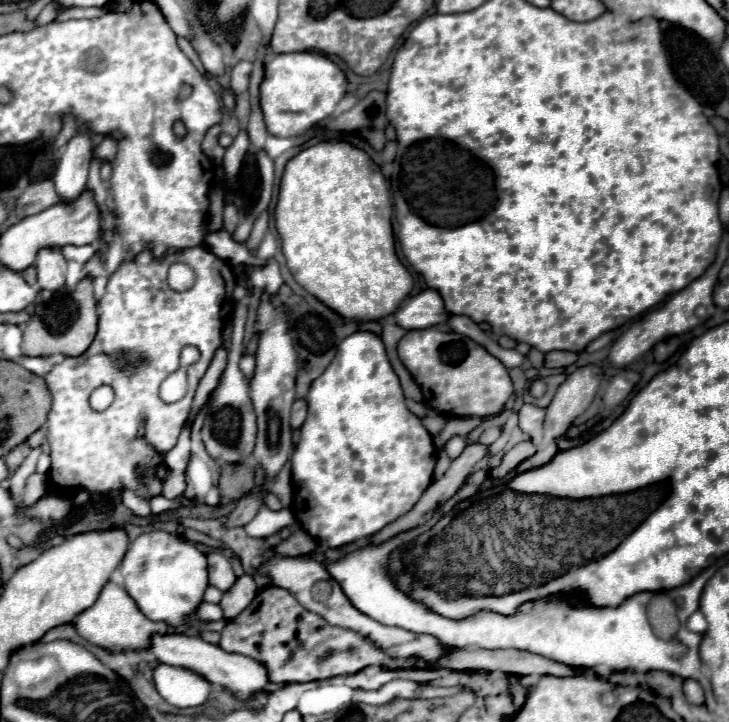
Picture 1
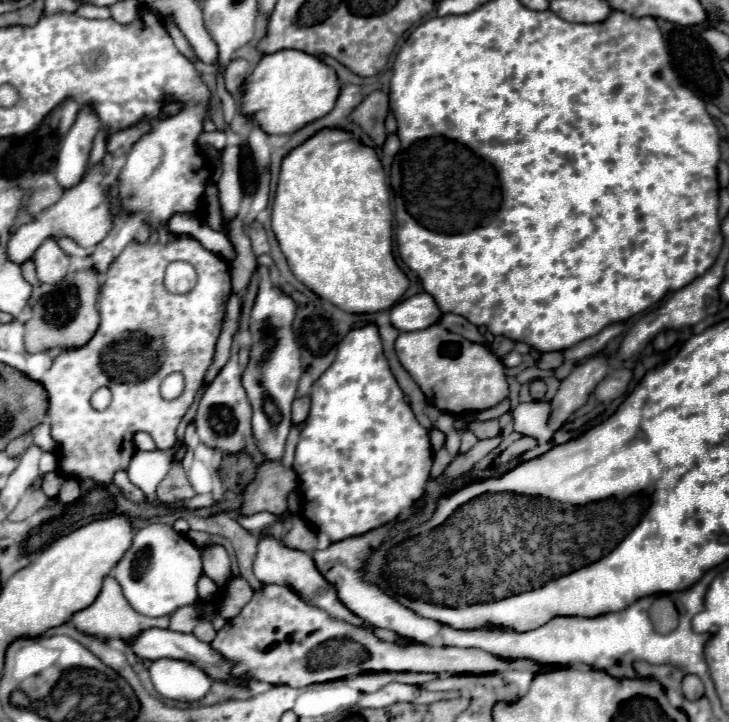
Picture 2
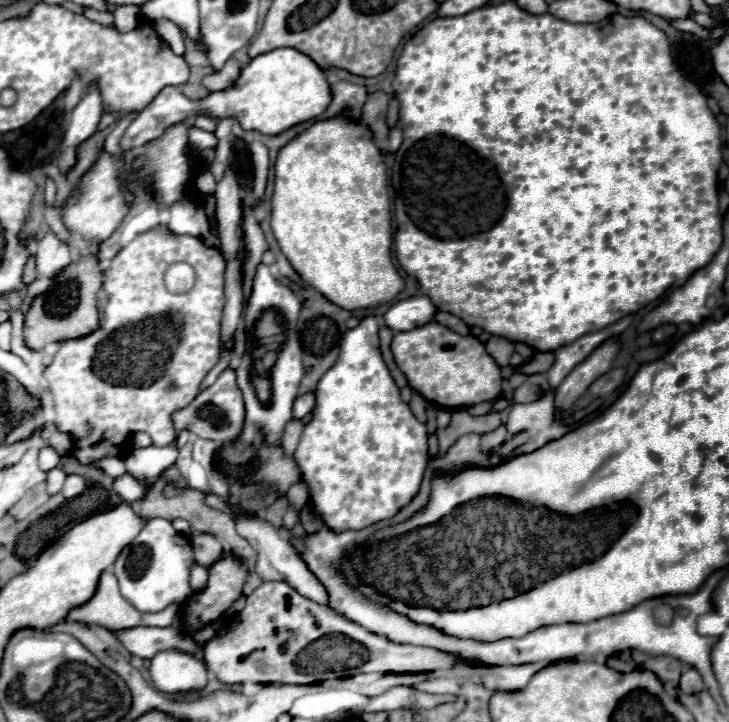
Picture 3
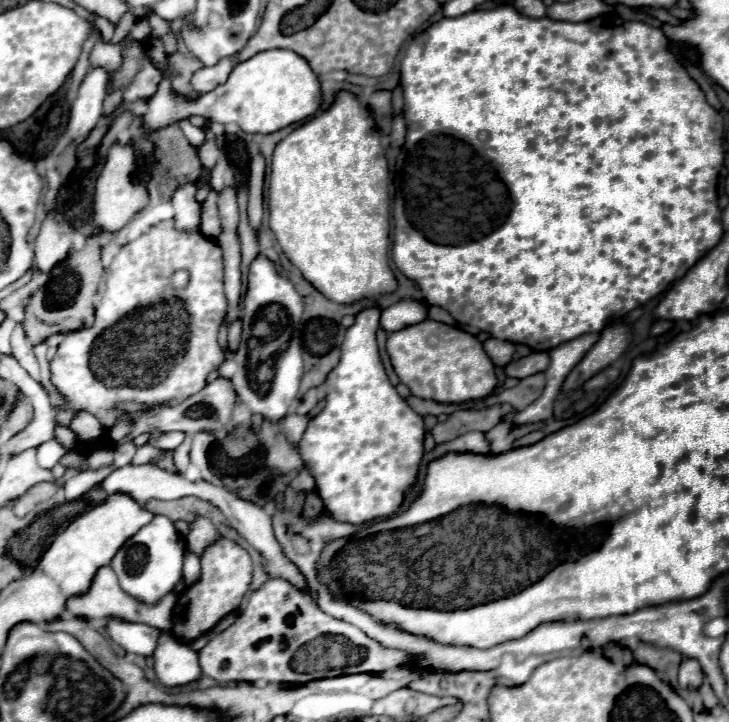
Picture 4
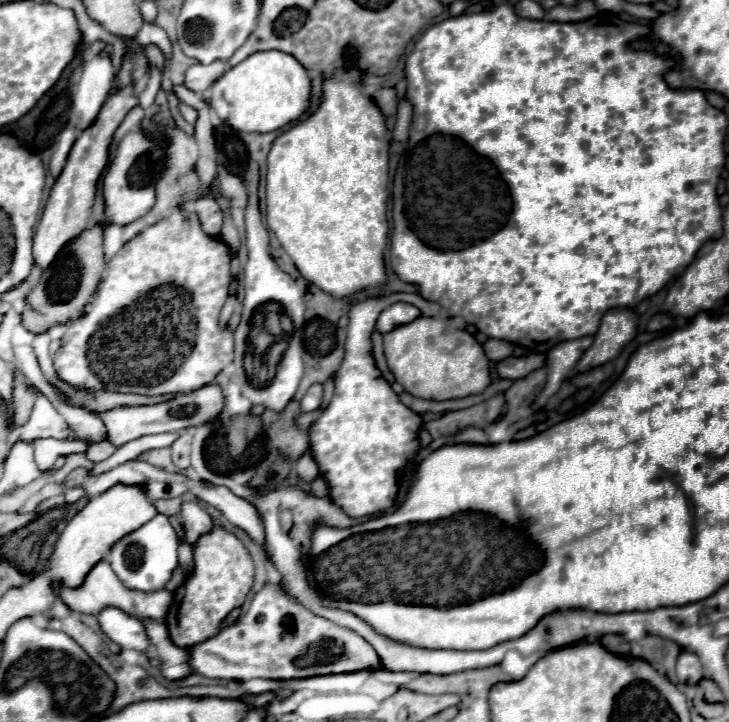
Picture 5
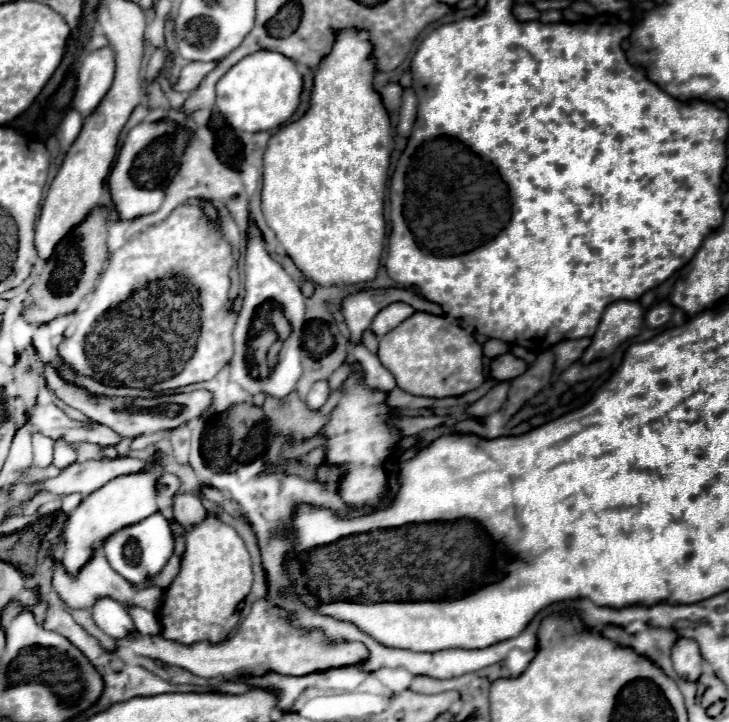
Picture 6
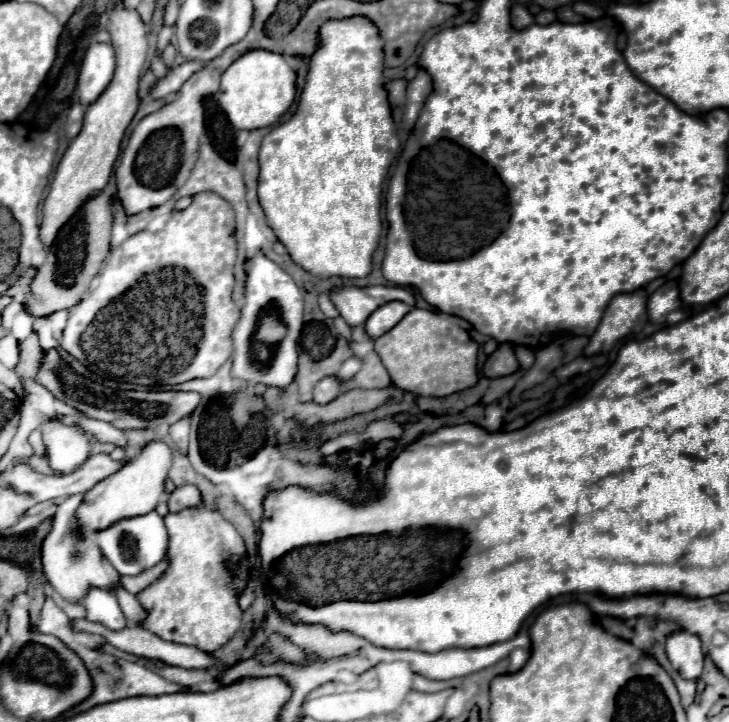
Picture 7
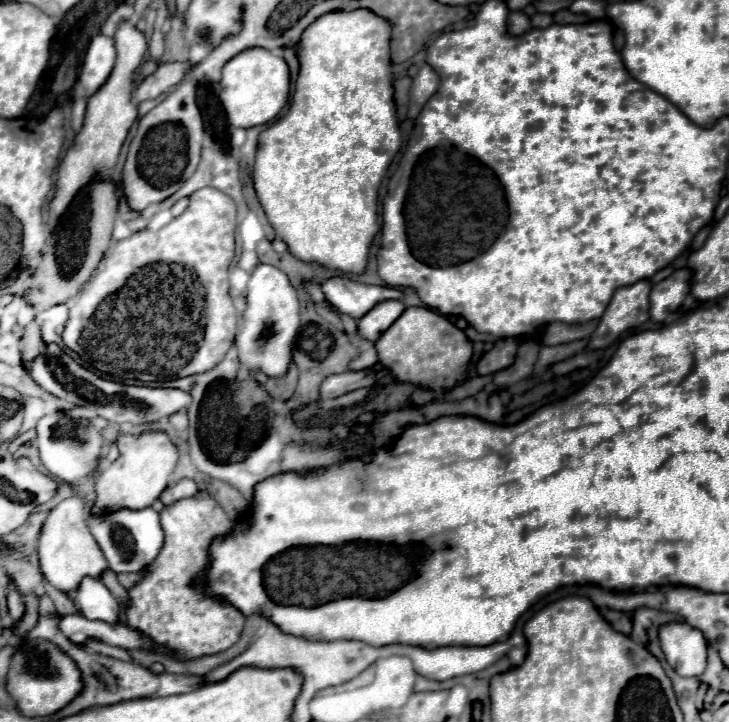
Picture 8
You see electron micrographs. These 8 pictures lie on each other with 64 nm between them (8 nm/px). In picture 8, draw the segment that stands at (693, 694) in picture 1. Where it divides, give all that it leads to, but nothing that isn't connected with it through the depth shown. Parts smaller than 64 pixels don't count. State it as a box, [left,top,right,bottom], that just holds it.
[660,624,708,676]

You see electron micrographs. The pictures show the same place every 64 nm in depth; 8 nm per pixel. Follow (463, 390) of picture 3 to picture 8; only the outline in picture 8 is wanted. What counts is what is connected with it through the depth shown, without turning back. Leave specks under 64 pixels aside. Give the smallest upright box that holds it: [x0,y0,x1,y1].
[376,306,472,392]

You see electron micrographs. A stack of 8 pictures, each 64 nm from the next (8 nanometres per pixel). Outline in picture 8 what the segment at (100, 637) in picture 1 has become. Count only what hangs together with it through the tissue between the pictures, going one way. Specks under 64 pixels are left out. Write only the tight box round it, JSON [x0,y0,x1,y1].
[38,496,108,594]

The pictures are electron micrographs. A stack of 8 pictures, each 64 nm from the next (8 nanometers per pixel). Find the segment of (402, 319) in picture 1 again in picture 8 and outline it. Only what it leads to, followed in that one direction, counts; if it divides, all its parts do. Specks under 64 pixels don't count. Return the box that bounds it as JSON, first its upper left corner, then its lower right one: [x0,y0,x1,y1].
[358,300,406,342]

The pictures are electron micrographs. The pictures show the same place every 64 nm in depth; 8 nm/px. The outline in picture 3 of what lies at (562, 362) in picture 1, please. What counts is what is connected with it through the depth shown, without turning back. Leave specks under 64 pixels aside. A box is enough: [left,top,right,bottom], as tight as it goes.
[520,352,556,374]

